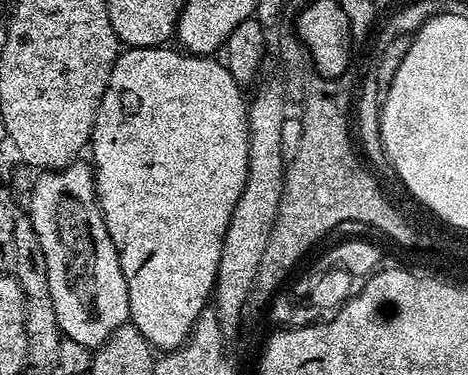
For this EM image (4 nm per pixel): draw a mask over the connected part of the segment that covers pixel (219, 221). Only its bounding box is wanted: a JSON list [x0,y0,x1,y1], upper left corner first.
[89,45,250,352]

